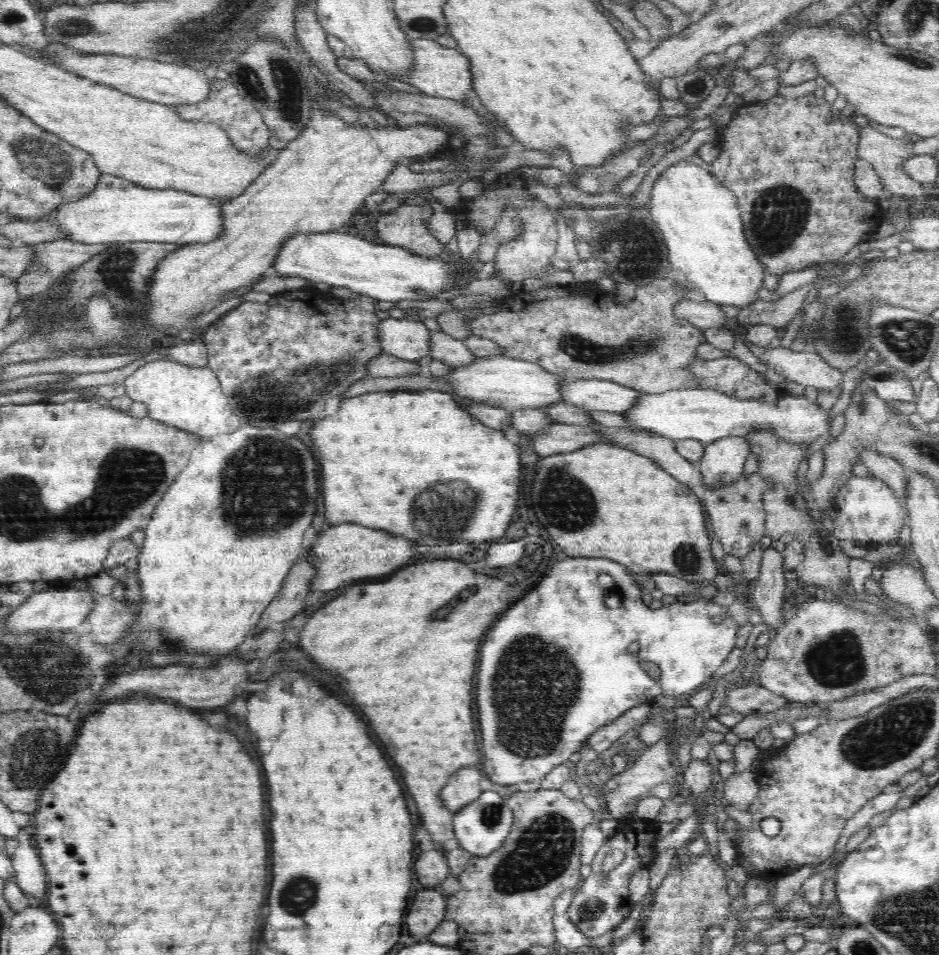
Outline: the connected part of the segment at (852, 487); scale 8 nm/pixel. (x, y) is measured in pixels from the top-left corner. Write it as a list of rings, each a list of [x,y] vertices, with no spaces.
[[[853,476],[836,493],[832,507],[837,511],[836,519],[833,520],[833,538],[858,541],[865,547],[898,542],[900,530],[907,522],[907,513],[895,492],[875,476]]]

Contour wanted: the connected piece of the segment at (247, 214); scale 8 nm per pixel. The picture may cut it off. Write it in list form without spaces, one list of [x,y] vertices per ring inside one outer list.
[[[314,106],[314,112],[312,112],[312,118],[306,122],[306,128],[302,130],[302,134],[298,138],[288,142],[286,146],[276,152],[275,159],[273,160],[270,167],[266,168],[256,180],[252,180],[250,186],[236,198],[226,200],[223,206],[223,227],[224,232],[219,236],[218,239],[212,240],[211,243],[194,243],[194,244],[184,244],[180,245],[178,250],[168,254],[160,265],[156,268],[155,274],[153,275],[153,282],[151,283],[151,288],[149,289],[149,300],[152,302],[152,308],[148,312],[148,320],[152,326],[156,326],[157,331],[166,332],[172,328],[176,331],[180,326],[178,322],[180,320],[190,320],[190,318],[198,317],[203,312],[206,312],[220,302],[224,301],[221,297],[225,296],[229,290],[234,290],[241,288],[242,285],[249,285],[250,282],[256,282],[258,277],[260,280],[273,272],[273,262],[274,258],[277,256],[278,249],[281,247],[281,242],[288,238],[290,234],[294,234],[297,230],[302,230],[304,233],[321,233],[326,232],[329,229],[338,228],[344,226],[348,222],[349,218],[352,216],[353,210],[356,210],[368,195],[373,195],[378,192],[383,180],[391,173],[391,170],[398,164],[404,163],[408,164],[414,162],[417,158],[421,157],[423,154],[438,153],[447,143],[448,135],[443,130],[442,126],[432,124],[430,122],[415,123],[411,126],[406,126],[405,128],[397,127],[396,121],[390,120],[388,125],[381,126],[375,124],[371,121],[365,124],[350,124],[349,122],[344,122],[341,116],[330,116],[327,112],[320,112],[316,106]]]

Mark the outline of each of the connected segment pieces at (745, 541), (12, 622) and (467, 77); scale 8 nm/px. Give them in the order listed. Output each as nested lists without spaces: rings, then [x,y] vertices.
[[[758,471],[749,474],[747,477],[745,474],[742,474],[735,483],[726,485],[721,489],[710,490],[704,509],[706,510],[710,533],[713,538],[720,542],[725,554],[742,558],[746,552],[750,552],[750,548],[755,543],[758,543],[763,537],[769,536],[768,531],[766,531],[764,511],[762,511],[762,496],[764,496],[766,490],[768,490],[768,485],[766,485],[764,477]]]
[[[70,588],[70,590],[48,590],[38,594],[34,593],[26,599],[26,602],[20,604],[16,608],[13,608],[12,614],[8,616],[6,620],[6,630],[10,630],[12,634],[16,635],[16,632],[20,634],[31,633],[33,630],[51,629],[56,631],[70,631],[80,626],[82,622],[87,620],[87,616],[95,608],[94,592],[80,592],[76,588]]]
[[[411,39],[411,48],[415,50],[415,71],[404,79],[407,86],[415,86],[420,92],[448,100],[462,102],[466,92],[472,90],[471,60],[458,50],[444,48],[433,40]]]

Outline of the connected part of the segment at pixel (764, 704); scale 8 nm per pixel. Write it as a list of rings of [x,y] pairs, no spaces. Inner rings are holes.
[[[745,681],[738,687],[727,690],[723,704],[743,715],[766,714],[788,706],[791,700],[782,697],[760,684]]]

